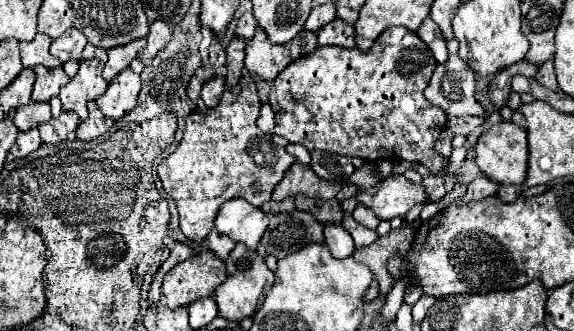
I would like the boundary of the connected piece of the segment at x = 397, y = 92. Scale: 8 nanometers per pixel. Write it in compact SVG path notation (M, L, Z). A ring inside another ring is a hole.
M403 27L387 29L385 33L381 33L379 41L375 41L369 51L361 51L357 47L317 47L315 53L301 57L295 65L283 69L283 73L279 73L279 77L275 77L275 81L271 83L269 105L273 107L277 117L275 135L281 135L291 143L299 143L307 151L323 149L335 155L351 157L371 155L371 161L369 157L365 157L367 163L381 159L389 159L393 163L421 163L431 173L441 175L449 167L449 159L435 151L435 141L447 127L447 115L439 107L431 105L423 95L423 89L427 87L435 65L437 63L431 49L423 45L417 33L411 33Z

